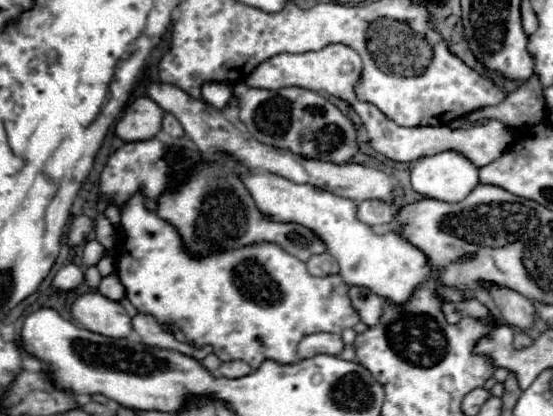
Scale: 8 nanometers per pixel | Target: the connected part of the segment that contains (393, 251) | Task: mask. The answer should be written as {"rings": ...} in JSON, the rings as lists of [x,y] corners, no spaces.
{"rings":[[[243,171],[241,179],[265,215],[273,217],[275,221],[293,221],[313,229],[325,241],[327,251],[337,259],[341,267],[339,275],[347,285],[369,287],[373,293],[395,303],[405,303],[413,289],[423,283],[439,287],[429,277],[427,257],[397,233],[375,233],[369,225],[361,223],[355,215],[357,203],[351,199],[337,197],[329,191],[321,191],[319,187],[299,185],[273,173]]]}

